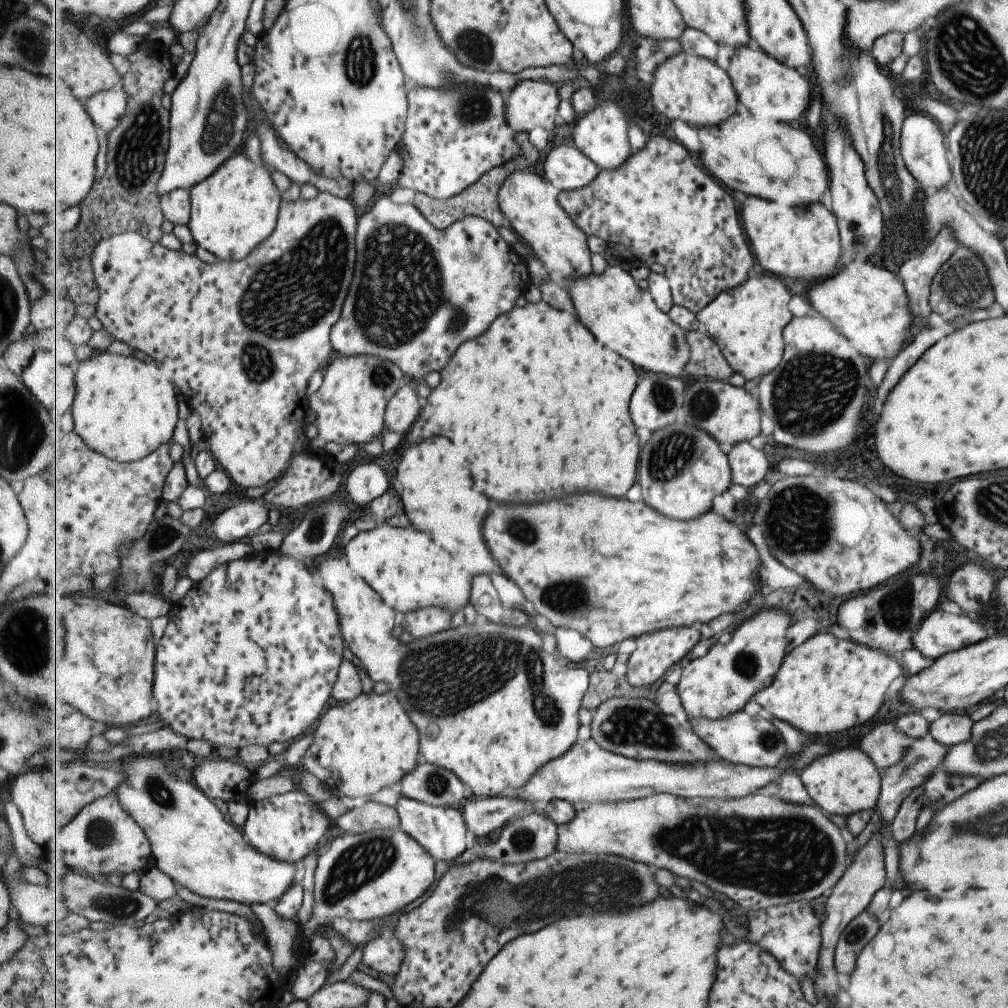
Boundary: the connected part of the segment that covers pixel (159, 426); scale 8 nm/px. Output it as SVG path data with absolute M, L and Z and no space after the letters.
M106 352L96 353L84 353L81 357L78 365L78 371L76 374L76 395L72 406L71 414L74 416L74 430L77 434L83 438L83 440L92 448L95 452L105 455L107 458L114 461L120 461L121 463L132 463L133 461L140 461L147 458L152 452L155 452L159 447L170 445L172 443L173 432L175 432L175 426L179 422L179 404L177 404L177 392L175 392L175 386L169 384L167 380L163 380L163 376L159 374L159 368L151 362L141 362L132 355L121 356L110 354Z

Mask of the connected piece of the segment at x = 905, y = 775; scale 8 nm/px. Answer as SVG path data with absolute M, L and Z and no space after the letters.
M929 734L923 735L923 738L912 740L898 763L883 771L879 771L880 791L876 806L872 811L877 809L877 812L890 823L897 812L898 806L902 803L902 800L907 798L913 790L917 789L919 785L937 770L943 762L947 751L948 746L933 740Z

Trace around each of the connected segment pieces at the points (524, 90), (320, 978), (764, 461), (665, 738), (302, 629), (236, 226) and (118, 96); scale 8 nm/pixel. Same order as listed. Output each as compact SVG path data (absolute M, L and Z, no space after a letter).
M545 79L520 80L508 96L506 120L518 133L531 132L533 128L543 128L549 132L560 122L558 118L560 102L559 84Z
M309 961L303 968L298 968L297 977L292 984L291 993L295 1000L310 999L327 982L327 966L320 962Z
M748 441L740 442L732 447L729 462L732 465L732 479L747 490L759 484L771 468L765 449L757 450Z
M625 697L607 699L594 711L594 719L590 726L591 737L599 746L609 752L629 757L630 759L657 759L665 762L694 763L717 759L712 748L691 728L689 722L682 725L675 716L667 716L661 712L657 703L652 700L627 700Z
M275 550L257 554L253 559L231 561L223 566L218 566L205 580L194 583L187 594L168 612L167 623L160 634L159 642L161 642L161 646L157 652L157 684L155 684L157 710L154 718L161 721L163 727L186 737L187 740L204 740L211 744L213 750L221 748L221 746L231 746L239 750L253 746L253 744L266 748L273 742L288 745L311 732L319 722L319 716L327 708L327 700L331 700L339 667L342 660L345 659L345 642L333 595L325 590L322 578L313 570L312 563L279 556Z
M243 152L233 155L208 179L189 189L191 220L186 225L192 230L195 239L193 244L211 252L217 259L230 260L230 262L244 259L247 254L251 254L251 250L263 244L276 230L283 201L281 193L265 167L257 167L257 164L251 158L247 158Z
M121 85L88 98L86 107L96 125L109 134L127 112L128 102L128 94Z

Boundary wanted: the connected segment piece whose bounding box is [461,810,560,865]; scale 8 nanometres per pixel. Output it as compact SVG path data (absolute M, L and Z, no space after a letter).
M542 811L531 812L524 817L518 818L514 823L505 825L495 842L484 841L481 844L472 843L461 856L461 861L471 861L479 857L501 861L508 865L520 865L521 863L532 863L557 852L559 825L550 819Z

